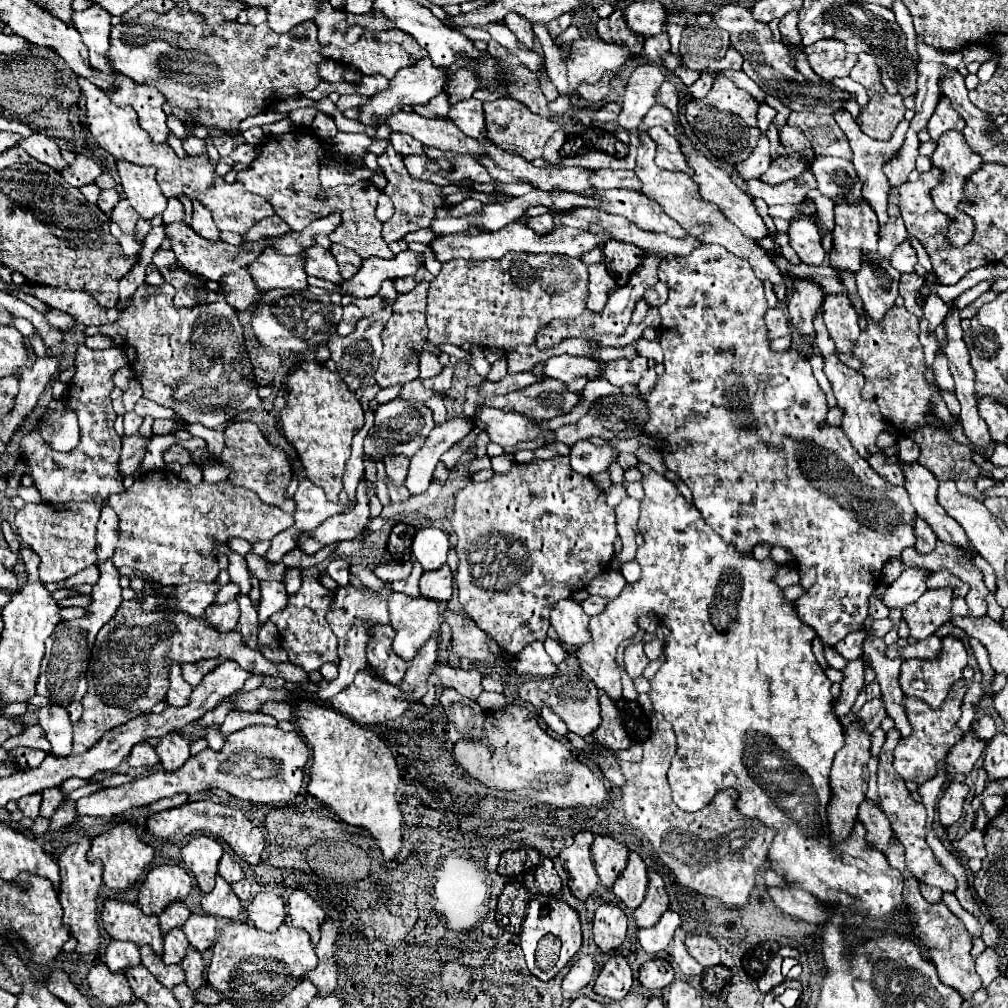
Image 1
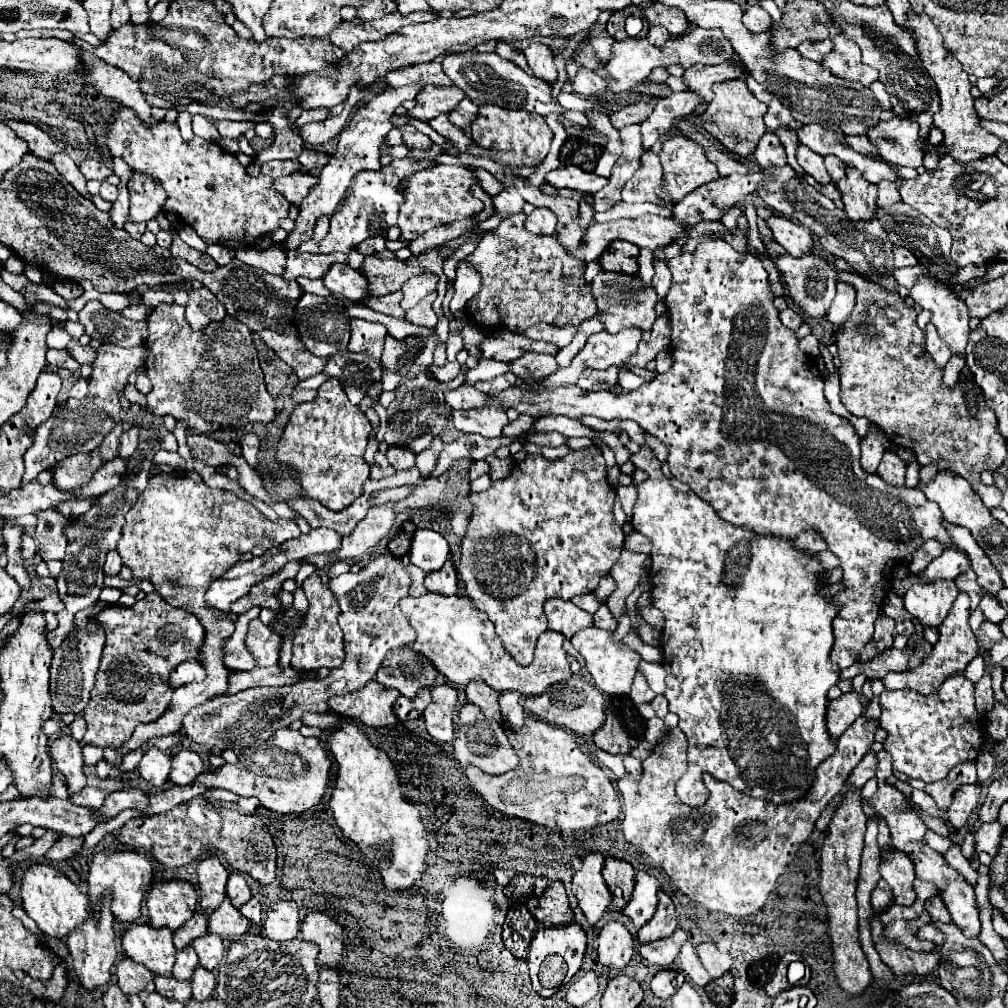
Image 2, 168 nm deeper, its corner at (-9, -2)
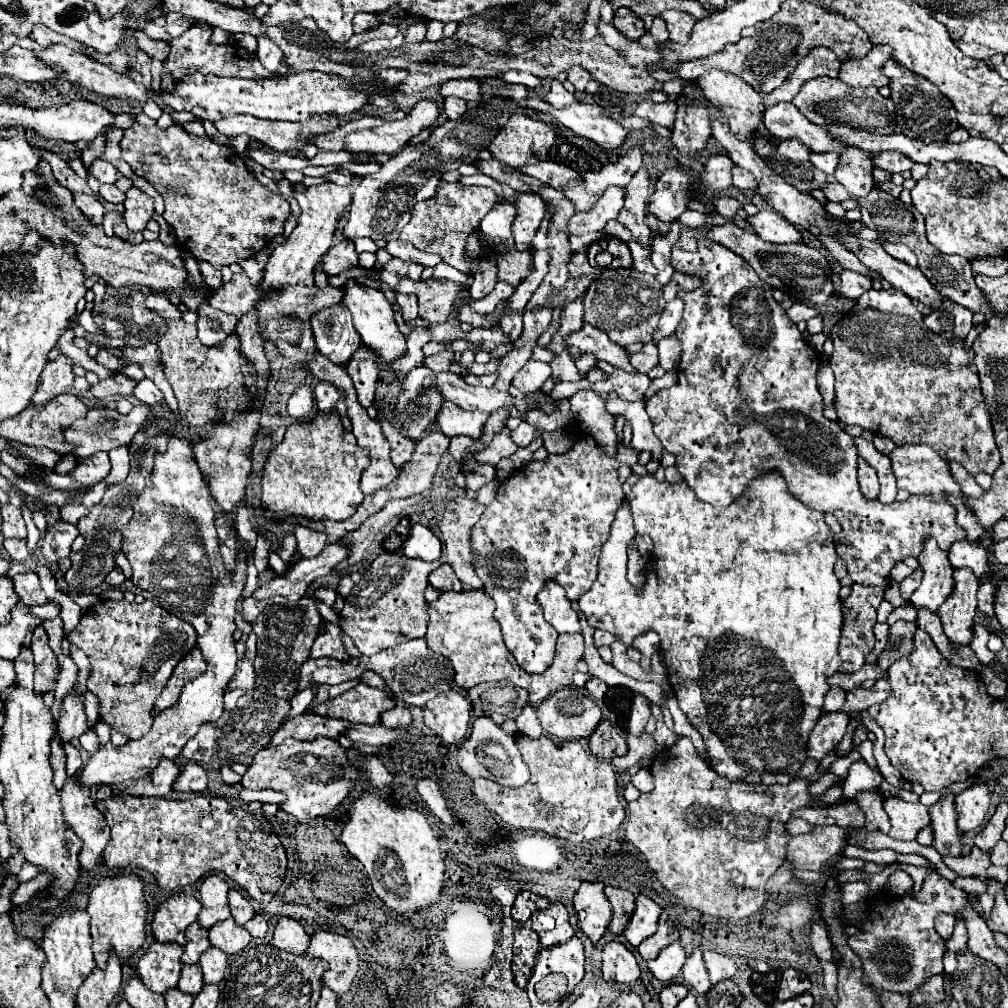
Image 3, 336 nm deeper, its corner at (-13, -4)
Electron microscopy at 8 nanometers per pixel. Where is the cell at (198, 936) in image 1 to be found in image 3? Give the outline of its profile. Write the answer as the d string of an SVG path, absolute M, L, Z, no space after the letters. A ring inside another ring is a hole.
M208 948L208 952L200 956L198 964L204 972L204 984L220 984L220 980L224 978L226 966L228 966L224 952L220 952L218 948Z

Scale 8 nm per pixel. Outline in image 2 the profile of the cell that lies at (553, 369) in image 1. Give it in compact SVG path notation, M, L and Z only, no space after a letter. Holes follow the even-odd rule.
M530 352L508 364L510 364L510 372L524 378L546 378L548 374L554 374L558 370L558 362L554 356L536 354L536 352Z

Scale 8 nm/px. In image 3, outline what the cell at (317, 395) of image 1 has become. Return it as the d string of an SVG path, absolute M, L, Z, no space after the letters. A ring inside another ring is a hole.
M320 412L312 422L308 422L308 420L294 422L286 432L284 442L278 444L270 452L266 466L264 466L260 502L266 512L264 514L266 520L278 522L288 516L304 516L314 522L320 522L320 520L342 522L342 520L350 518L356 512L356 508L360 506L360 502L364 500L364 494L360 492L360 476L366 466L368 466L368 452L364 452L356 444L356 438L352 438L352 434L342 428L338 412L332 412L332 414Z

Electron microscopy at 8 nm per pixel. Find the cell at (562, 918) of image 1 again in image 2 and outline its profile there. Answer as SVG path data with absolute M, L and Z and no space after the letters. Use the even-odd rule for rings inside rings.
M570 922L568 926L552 926L552 928L540 926L530 942L528 952L532 988L536 992L540 990L538 968L546 956L560 954L568 964L568 980L570 980L580 970L584 952L586 952L586 932L582 930L580 924Z

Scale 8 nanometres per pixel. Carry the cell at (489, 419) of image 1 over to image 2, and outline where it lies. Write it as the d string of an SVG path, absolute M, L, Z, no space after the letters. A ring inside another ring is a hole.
M472 408L472 410L454 410L452 422L462 432L480 434L484 438L496 438L502 436L504 428L510 424L506 410L500 408Z

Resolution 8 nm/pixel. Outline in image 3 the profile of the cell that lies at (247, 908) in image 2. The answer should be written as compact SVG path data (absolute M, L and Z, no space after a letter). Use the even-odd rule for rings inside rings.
M256 914L252 920L248 920L246 930L250 932L252 938L264 938L266 930L268 930L268 922L266 922L266 918L262 914Z

